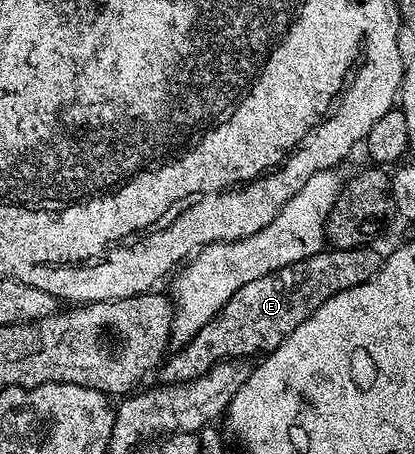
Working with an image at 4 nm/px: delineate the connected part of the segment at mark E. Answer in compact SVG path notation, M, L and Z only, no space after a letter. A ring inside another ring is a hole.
M329 247L301 262L291 263L252 280L235 291L216 317L206 323L188 344L178 348L173 358L170 356L160 366L160 380L167 385L194 381L205 376L218 362L253 359L272 353L283 339L287 339L287 335L291 335L291 331L295 331L295 327L299 327L299 323L306 321L324 301L331 299L331 295L371 280L380 271L382 260L382 254L377 254L373 247Z

